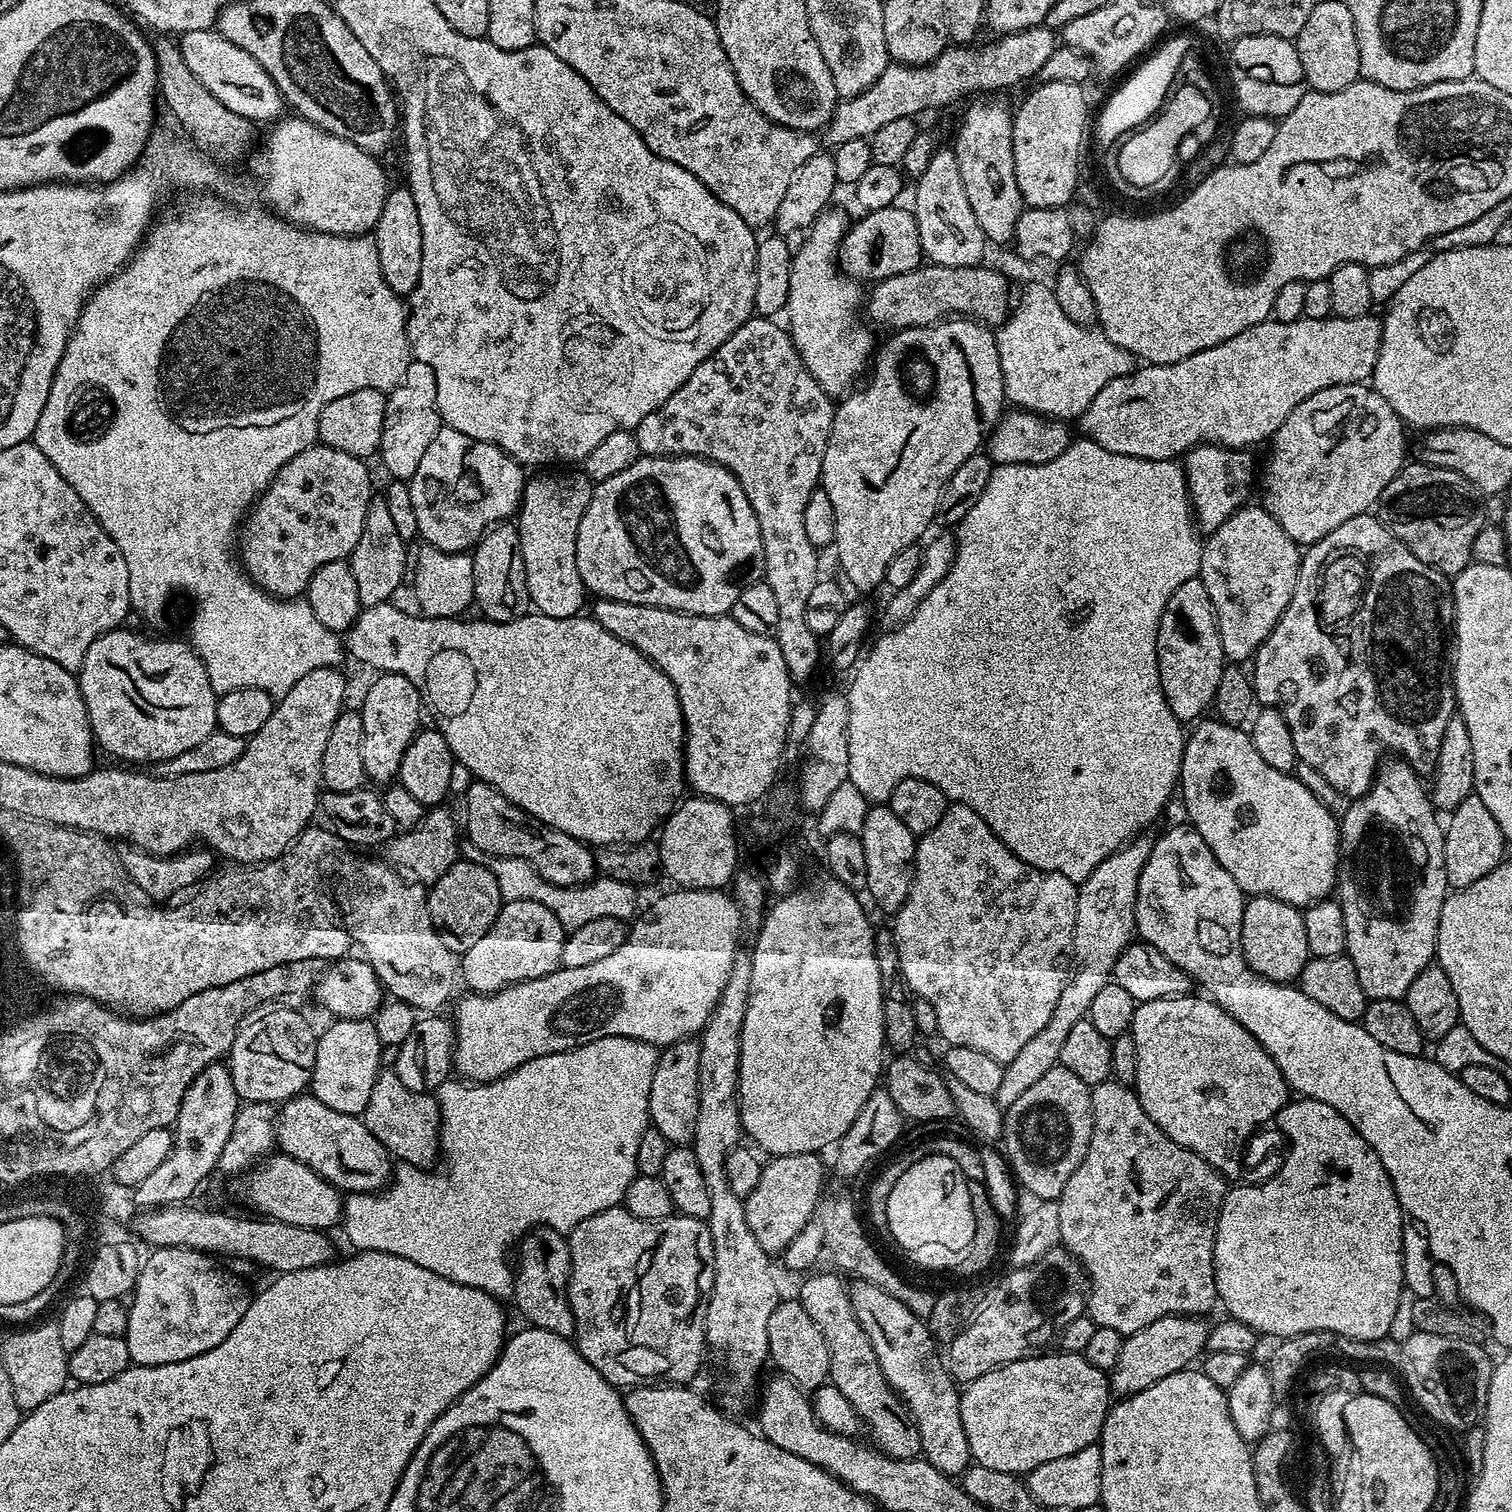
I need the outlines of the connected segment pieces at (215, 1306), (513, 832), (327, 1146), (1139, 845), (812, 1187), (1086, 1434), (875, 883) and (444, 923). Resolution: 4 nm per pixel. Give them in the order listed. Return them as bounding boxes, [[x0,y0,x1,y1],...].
[[126,1248,250,1368],[462,779,597,888],[275,1094,392,1194],[995,834,1153,1106],[743,1152,824,1254],[960,1351,1110,1474],[859,806,917,914],[427,858,502,954]]

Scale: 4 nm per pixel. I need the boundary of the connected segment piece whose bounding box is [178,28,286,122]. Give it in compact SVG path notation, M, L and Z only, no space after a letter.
M212 28L190 30L179 37L178 43L181 57L189 66L191 73L228 110L253 122L275 121L281 115L279 112L285 111L284 95L278 90L270 74L266 74L266 70L262 70L257 59L246 54L242 46L234 46L234 42L230 42L230 38L223 36L220 31Z

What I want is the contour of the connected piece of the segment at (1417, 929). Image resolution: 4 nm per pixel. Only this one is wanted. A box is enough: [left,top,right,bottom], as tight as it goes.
[1338,758,1449,1000]

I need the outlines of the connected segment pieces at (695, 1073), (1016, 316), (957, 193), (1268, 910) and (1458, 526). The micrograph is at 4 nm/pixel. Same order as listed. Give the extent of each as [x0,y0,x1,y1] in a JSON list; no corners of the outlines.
[[648,1038,700,1146],[995,285,1134,422],[914,147,984,268],[1240,897,1310,984],[1378,462,1486,578]]

